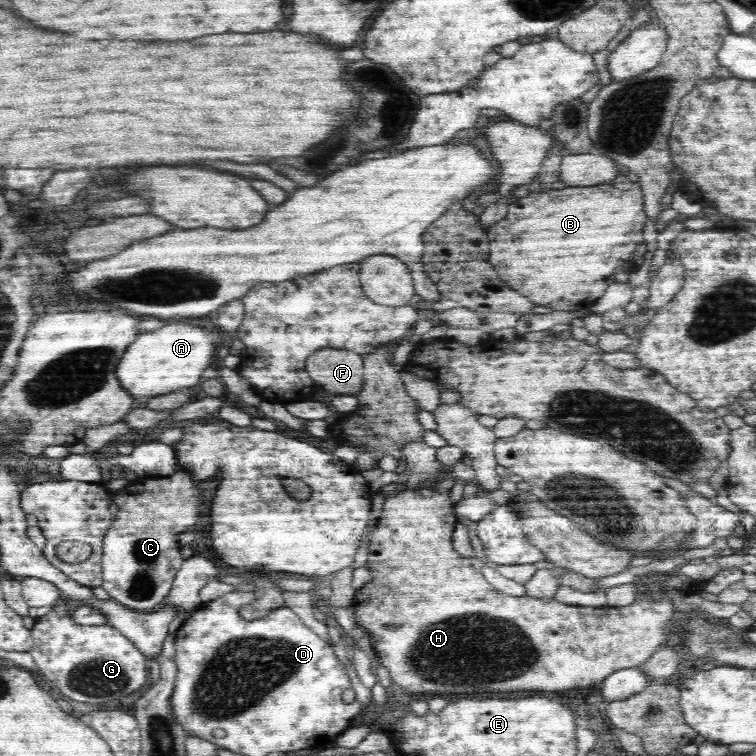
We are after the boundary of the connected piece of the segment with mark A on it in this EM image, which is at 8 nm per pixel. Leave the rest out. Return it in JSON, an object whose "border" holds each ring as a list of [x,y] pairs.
{"border":[[[178,322],[166,324],[156,332],[142,332],[130,344],[130,348],[126,348],[126,354],[116,368],[118,382],[132,398],[155,397],[178,388],[190,388],[200,382],[200,374],[210,366],[216,348],[216,344],[208,340],[202,328]]]}

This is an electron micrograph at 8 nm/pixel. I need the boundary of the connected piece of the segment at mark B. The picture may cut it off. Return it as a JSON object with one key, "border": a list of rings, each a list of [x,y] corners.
{"border":[[[618,173],[614,180],[594,186],[529,193],[509,204],[506,218],[487,230],[487,261],[507,286],[526,295],[526,298],[538,306],[554,308],[554,311],[558,308],[570,311],[572,306],[591,304],[614,282],[614,268],[628,266],[632,252],[644,240],[644,222],[648,217],[642,206],[643,194],[639,183],[630,181],[622,173]]]}

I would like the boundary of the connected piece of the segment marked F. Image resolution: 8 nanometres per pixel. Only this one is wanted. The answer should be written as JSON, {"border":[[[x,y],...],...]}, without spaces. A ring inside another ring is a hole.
{"border":[[[322,348],[306,362],[306,372],[329,395],[358,396],[364,384],[364,359],[354,351]]]}

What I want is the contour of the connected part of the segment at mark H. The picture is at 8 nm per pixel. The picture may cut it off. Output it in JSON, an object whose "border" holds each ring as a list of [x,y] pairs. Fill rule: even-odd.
{"border":[[[421,488],[419,490],[400,491],[396,496],[386,498],[382,516],[376,524],[376,528],[369,532],[368,546],[368,569],[372,571],[372,578],[364,588],[357,591],[353,600],[353,611],[358,626],[362,626],[370,635],[371,643],[377,653],[379,662],[386,667],[394,686],[397,686],[402,695],[410,694],[413,697],[436,697],[436,696],[468,696],[468,698],[484,698],[498,692],[560,692],[574,688],[584,688],[592,685],[598,680],[604,680],[613,672],[639,667],[645,663],[660,646],[664,646],[667,636],[677,630],[676,622],[679,613],[674,609],[670,599],[648,602],[638,600],[626,607],[576,607],[573,605],[561,604],[558,600],[542,601],[538,598],[523,595],[512,596],[493,588],[483,576],[483,569],[488,562],[478,557],[463,557],[456,552],[452,544],[454,528],[459,524],[455,509],[450,501],[450,490],[439,492],[434,488]]]}

